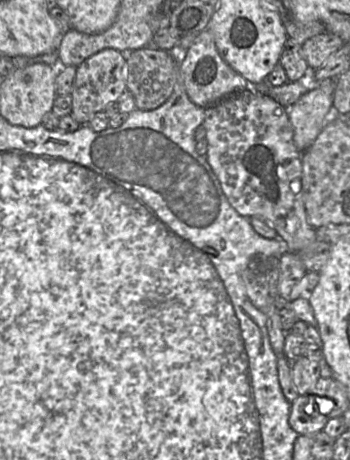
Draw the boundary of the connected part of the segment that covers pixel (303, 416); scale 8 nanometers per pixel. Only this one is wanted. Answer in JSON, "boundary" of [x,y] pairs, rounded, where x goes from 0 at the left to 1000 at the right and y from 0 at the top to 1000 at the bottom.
{"boundary":[[[877,854],[851,859],[831,876],[826,922],[849,943],[877,946],[923,935],[940,909],[911,893],[909,876],[920,870],[937,867]]]}

